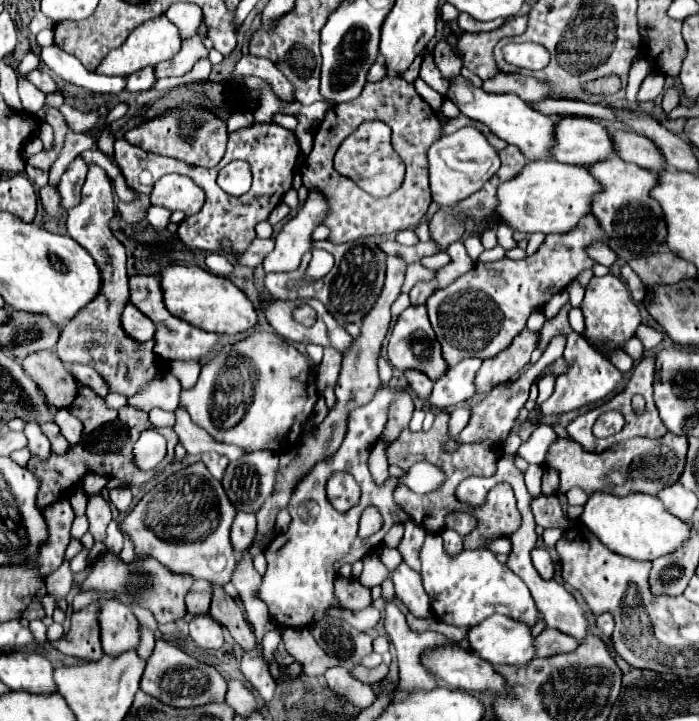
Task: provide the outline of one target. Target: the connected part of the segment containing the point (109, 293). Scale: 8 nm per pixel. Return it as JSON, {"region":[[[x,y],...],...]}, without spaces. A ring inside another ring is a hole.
{"region":[[[90,166],[86,184],[82,186],[80,204],[68,208],[68,236],[74,238],[96,262],[102,286],[98,296],[82,308],[64,328],[56,344],[56,352],[64,364],[86,364],[92,366],[108,384],[112,392],[134,396],[148,380],[162,374],[164,368],[158,366],[158,358],[150,344],[134,344],[124,336],[120,328],[120,312],[128,302],[128,276],[126,276],[126,250],[110,230],[110,220],[114,216],[114,194],[106,172],[98,166]]]}

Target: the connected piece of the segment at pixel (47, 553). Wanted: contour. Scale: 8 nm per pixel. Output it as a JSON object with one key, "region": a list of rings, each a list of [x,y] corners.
{"region":[[[60,498],[54,504],[46,506],[42,514],[48,524],[48,538],[44,544],[40,544],[36,566],[40,576],[48,578],[64,562],[64,550],[70,542],[70,526],[74,520],[74,512],[70,502],[66,498]]]}

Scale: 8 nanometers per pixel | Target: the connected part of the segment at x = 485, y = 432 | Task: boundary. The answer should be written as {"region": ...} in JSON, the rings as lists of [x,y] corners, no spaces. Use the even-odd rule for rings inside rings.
{"region":[[[564,334],[554,336],[554,338],[550,340],[548,348],[544,350],[542,358],[540,358],[536,364],[532,364],[518,380],[512,380],[512,382],[508,382],[508,384],[494,386],[484,398],[480,398],[476,404],[472,404],[472,406],[470,406],[470,412],[472,412],[470,422],[468,422],[468,426],[460,432],[458,438],[460,438],[464,444],[480,444],[482,440],[492,440],[496,446],[500,446],[500,444],[508,438],[508,434],[512,432],[519,411],[526,403],[526,400],[528,400],[530,386],[534,384],[534,380],[540,376],[540,372],[542,372],[550,362],[554,362],[554,360],[558,360],[558,358],[562,356],[564,346],[566,346],[566,336],[564,336]]]}

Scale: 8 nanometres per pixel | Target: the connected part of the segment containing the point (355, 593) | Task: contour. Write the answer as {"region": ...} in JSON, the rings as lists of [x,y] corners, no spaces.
{"region":[[[338,576],[334,582],[334,592],[336,592],[340,606],[348,608],[348,610],[362,610],[362,608],[370,606],[370,602],[372,602],[370,588],[362,586],[358,580],[352,580],[352,578]]]}

